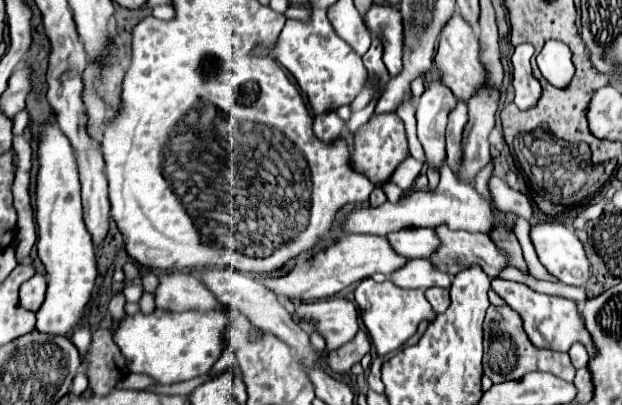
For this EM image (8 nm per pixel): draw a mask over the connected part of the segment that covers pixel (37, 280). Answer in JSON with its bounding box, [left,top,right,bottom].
[19,275,47,313]

